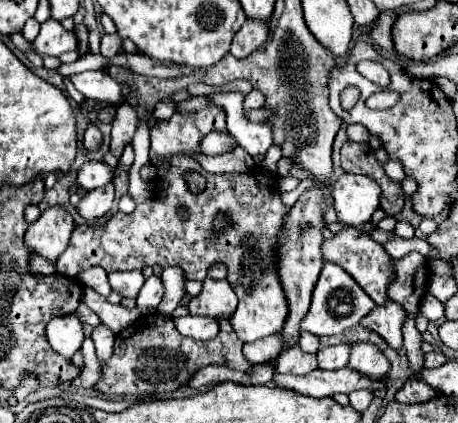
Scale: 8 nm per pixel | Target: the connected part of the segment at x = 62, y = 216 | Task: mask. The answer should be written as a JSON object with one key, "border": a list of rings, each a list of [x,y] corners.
{"border":[[[51,205],[35,223],[29,225],[25,243],[33,253],[55,261],[65,251],[73,227],[75,223],[69,211],[63,205]]]}

